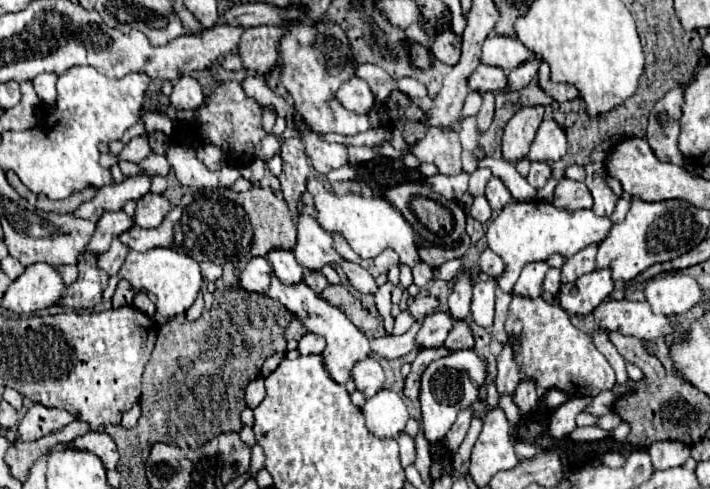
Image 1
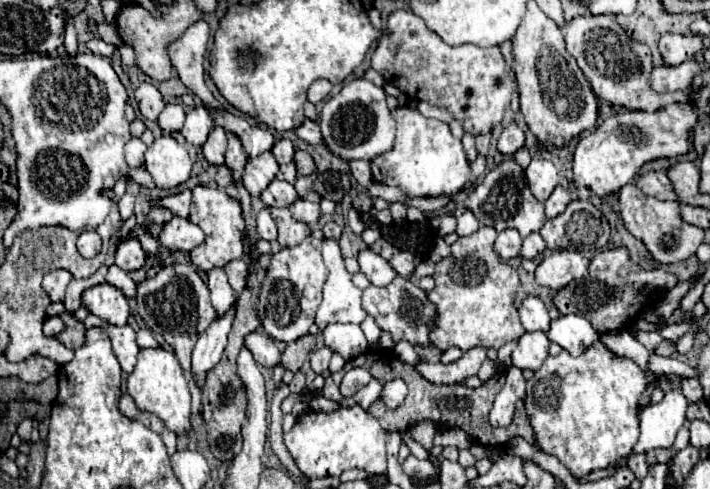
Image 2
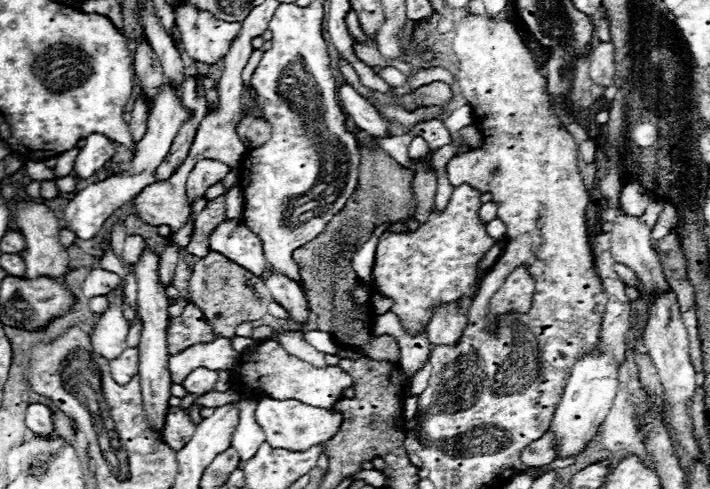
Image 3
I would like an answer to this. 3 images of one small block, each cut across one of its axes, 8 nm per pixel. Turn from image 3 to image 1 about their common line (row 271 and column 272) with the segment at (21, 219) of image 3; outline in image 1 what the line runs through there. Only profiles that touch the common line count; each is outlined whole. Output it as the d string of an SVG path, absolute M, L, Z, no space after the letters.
M254 26L242 34L240 58L246 70L270 72L280 62L280 38L288 30L284 26Z

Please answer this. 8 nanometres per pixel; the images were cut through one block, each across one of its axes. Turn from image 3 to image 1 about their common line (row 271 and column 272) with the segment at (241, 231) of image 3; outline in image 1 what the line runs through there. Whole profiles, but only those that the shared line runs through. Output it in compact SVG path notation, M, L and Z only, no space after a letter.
M274 248L268 252L268 262L274 268L274 274L284 282L284 284L296 284L304 276L304 268L298 264L296 256L292 250L284 248Z

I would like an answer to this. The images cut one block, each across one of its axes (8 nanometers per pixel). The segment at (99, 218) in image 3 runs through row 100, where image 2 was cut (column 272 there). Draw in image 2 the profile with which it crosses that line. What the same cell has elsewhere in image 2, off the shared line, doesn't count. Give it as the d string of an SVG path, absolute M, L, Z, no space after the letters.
M264 152L262 156L248 160L242 184L250 192L250 196L260 196L262 190L276 178L276 174L278 174L278 162L274 160L272 152Z

